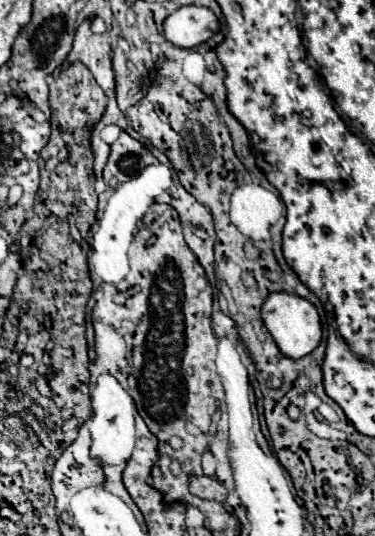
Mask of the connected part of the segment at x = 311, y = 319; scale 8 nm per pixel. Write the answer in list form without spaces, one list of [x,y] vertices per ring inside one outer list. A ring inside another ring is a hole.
[[[284,291],[268,295],[268,299],[262,305],[262,319],[264,319],[266,327],[268,327],[268,331],[272,333],[278,349],[286,357],[300,359],[300,357],[312,353],[318,347],[320,339],[322,339],[320,315],[318,315],[316,307],[308,299],[304,299],[300,295],[292,295],[292,293],[284,293]]]

